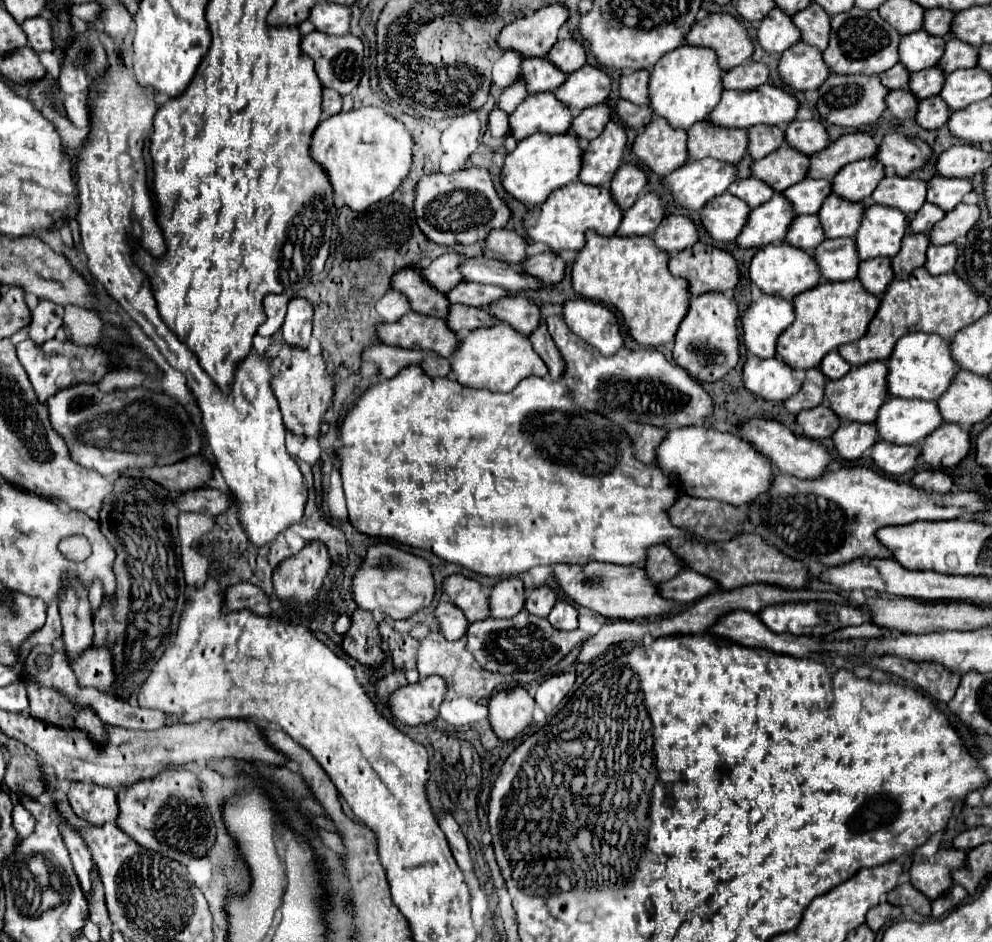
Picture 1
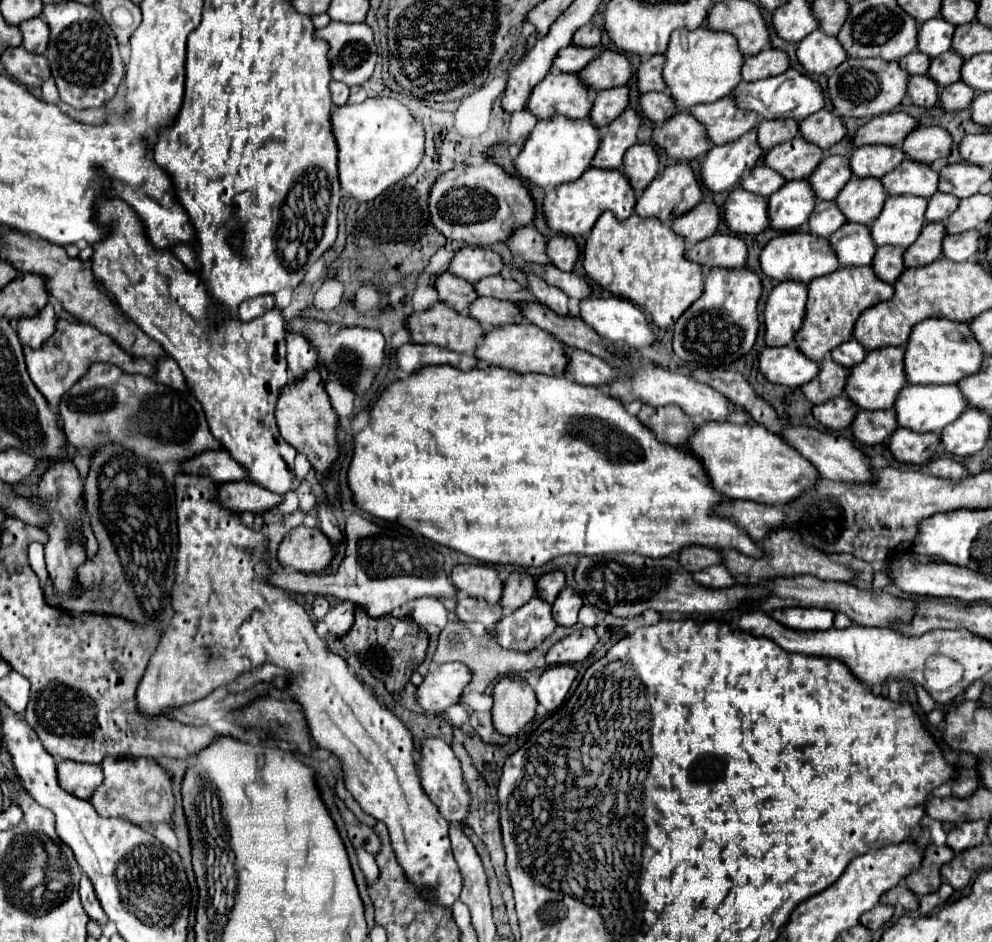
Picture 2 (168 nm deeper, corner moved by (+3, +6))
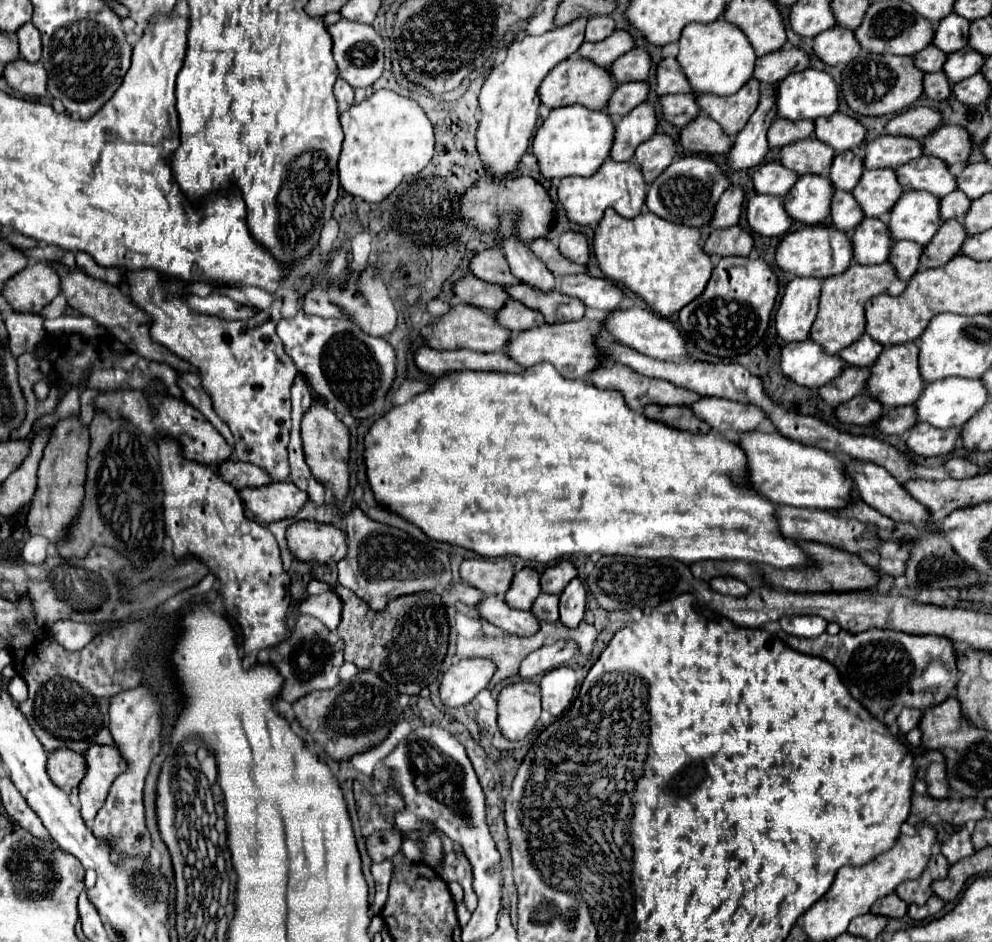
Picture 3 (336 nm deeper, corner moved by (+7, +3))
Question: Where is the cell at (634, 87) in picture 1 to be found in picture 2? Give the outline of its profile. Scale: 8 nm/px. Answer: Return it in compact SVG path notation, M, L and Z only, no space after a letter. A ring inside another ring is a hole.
M655 54L649 60L641 62L639 70L637 70L637 78L639 78L639 92L663 92L667 90L667 86L663 84L663 60L665 54Z

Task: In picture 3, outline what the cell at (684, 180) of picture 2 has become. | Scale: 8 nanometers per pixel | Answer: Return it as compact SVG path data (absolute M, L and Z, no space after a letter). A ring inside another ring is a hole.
M687 155L687 157L675 159L649 185L645 207L651 213L671 223L687 225L687 227L703 227L711 219L711 211L715 209L715 203L719 201L719 197L727 187L729 187L729 177L717 163L713 163L709 157Z

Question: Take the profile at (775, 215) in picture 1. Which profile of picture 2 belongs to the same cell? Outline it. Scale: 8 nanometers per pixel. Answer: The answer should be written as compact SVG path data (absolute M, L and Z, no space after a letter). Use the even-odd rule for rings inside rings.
M791 180L769 196L769 224L775 230L795 230L807 224L817 196L809 180Z

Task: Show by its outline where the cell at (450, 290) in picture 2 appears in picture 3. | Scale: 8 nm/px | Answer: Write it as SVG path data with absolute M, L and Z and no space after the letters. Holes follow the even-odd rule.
M467 275L463 279L459 279L453 285L453 293L455 297L461 299L461 303L473 305L473 307L481 307L485 311L497 311L499 307L503 307L503 303L507 303L507 295L503 295L503 287L501 285L491 285L485 283L481 279L475 279L473 275Z

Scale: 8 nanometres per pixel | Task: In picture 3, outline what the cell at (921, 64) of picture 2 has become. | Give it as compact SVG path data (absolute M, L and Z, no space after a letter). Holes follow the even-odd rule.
M929 45L923 51L919 51L913 59L915 59L915 67L919 71L923 71L923 73L935 73L935 71L941 71L945 57L947 55L943 55L937 47Z

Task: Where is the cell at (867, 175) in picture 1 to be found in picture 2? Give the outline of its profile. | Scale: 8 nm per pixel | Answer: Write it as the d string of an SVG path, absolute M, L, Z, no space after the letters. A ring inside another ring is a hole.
M875 144L875 146L859 146L851 156L851 170L859 178L883 178L887 172L897 168L905 158L895 146Z

